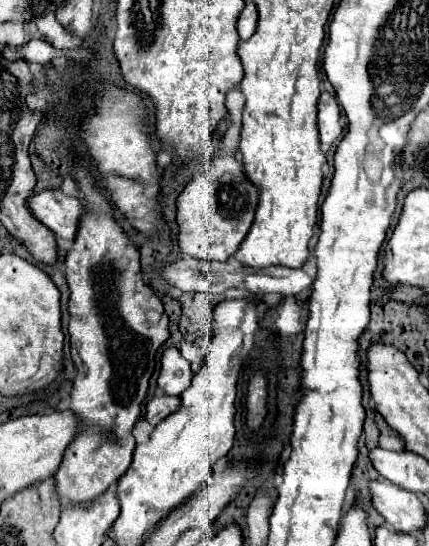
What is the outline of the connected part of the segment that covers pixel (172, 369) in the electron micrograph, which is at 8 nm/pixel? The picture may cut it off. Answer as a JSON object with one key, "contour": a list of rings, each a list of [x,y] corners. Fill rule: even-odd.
{"contour":[[[167,348],[161,358],[161,374],[159,374],[159,388],[167,396],[179,396],[185,388],[191,386],[193,372],[191,364],[179,354],[177,348]]]}

